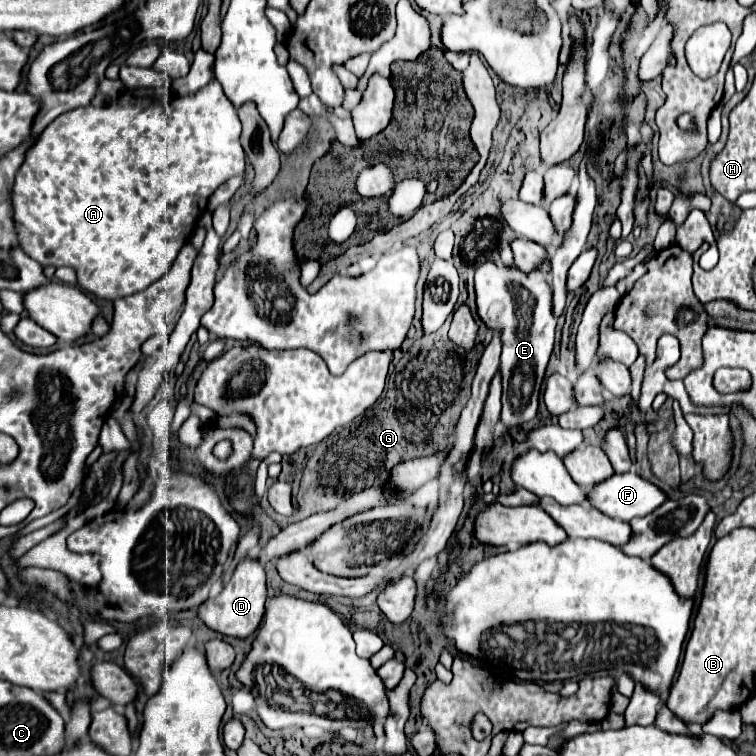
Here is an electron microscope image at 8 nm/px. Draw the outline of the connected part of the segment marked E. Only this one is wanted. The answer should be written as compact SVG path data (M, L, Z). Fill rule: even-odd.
M482 260L476 266L476 304L480 318L494 330L502 332L502 426L504 430L516 428L520 422L530 422L538 414L538 400L542 390L544 372L554 350L556 318L552 316L550 286L544 272L530 274L518 268L496 266L492 260ZM522 296L522 320L518 310L518 298Z

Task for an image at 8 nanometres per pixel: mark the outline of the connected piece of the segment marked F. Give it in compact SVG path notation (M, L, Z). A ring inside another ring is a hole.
M614 474L588 492L590 504L610 518L630 522L660 508L668 496L638 474Z

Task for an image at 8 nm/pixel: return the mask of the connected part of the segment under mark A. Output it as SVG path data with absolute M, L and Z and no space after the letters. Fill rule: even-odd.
M216 80L190 96L174 96L170 89L166 89L165 92L146 90L146 96L138 96L134 90L128 90L118 100L102 108L98 106L74 108L74 112L66 112L66 116L58 116L58 120L54 120L50 128L44 128L44 132L38 136L34 146L28 148L26 160L18 170L14 192L12 192L12 204L14 204L14 220L18 220L18 226L20 226L20 246L28 256L38 260L42 266L76 268L78 286L82 290L92 292L98 298L116 300L116 298L140 292L148 288L152 282L160 280L170 270L182 244L186 244L188 238L192 236L196 228L196 220L200 218L202 212L206 212L208 198L214 194L214 190L220 184L224 184L232 176L244 174L244 168L246 168L246 156L240 146L240 118L234 104L226 98L226 94L222 92L222 86Z

